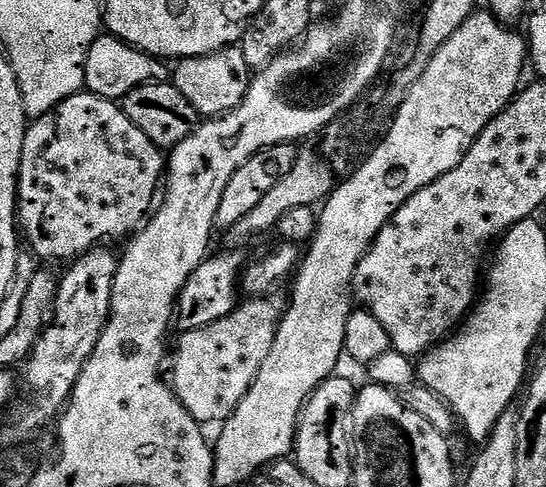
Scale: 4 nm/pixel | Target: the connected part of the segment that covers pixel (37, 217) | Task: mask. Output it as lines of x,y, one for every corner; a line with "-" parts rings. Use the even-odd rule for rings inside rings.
88,92
71,96
55,109
28,123
17,177
20,233
39,257
64,264
80,258
93,247
117,241
120,243
145,225
154,209
166,170
162,147
147,140
147,136
131,124
124,109
114,99

